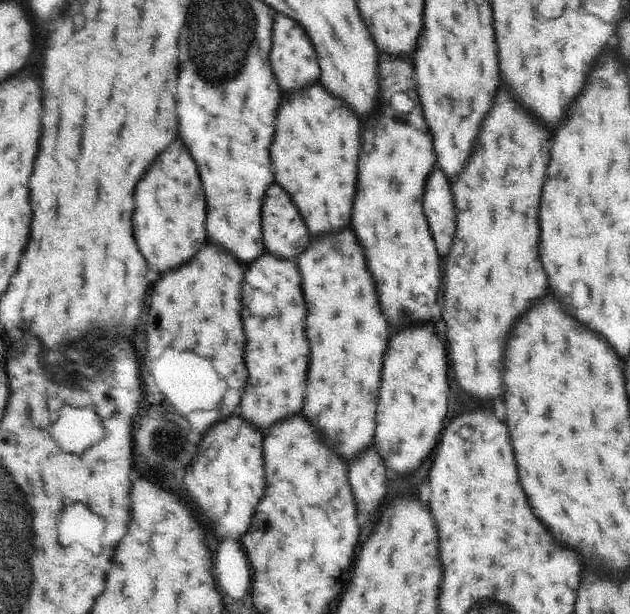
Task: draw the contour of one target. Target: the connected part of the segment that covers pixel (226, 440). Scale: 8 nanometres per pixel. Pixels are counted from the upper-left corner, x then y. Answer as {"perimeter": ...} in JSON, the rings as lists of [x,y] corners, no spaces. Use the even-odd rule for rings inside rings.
{"perimeter":[[[232,415],[222,423],[210,427],[202,439],[200,453],[190,469],[186,469],[186,489],[196,505],[206,513],[208,523],[216,527],[220,539],[242,537],[250,525],[250,517],[256,511],[258,501],[264,495],[264,435],[252,423],[240,415]]]}

